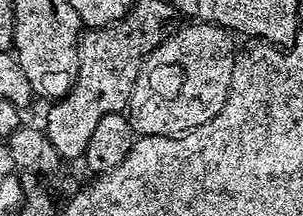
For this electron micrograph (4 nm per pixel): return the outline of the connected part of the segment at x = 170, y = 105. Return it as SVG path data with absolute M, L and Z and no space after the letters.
M188 23L157 47L140 66L126 116L133 134L141 137L178 137L210 123L230 95L230 79L238 52L233 34L221 25Z

